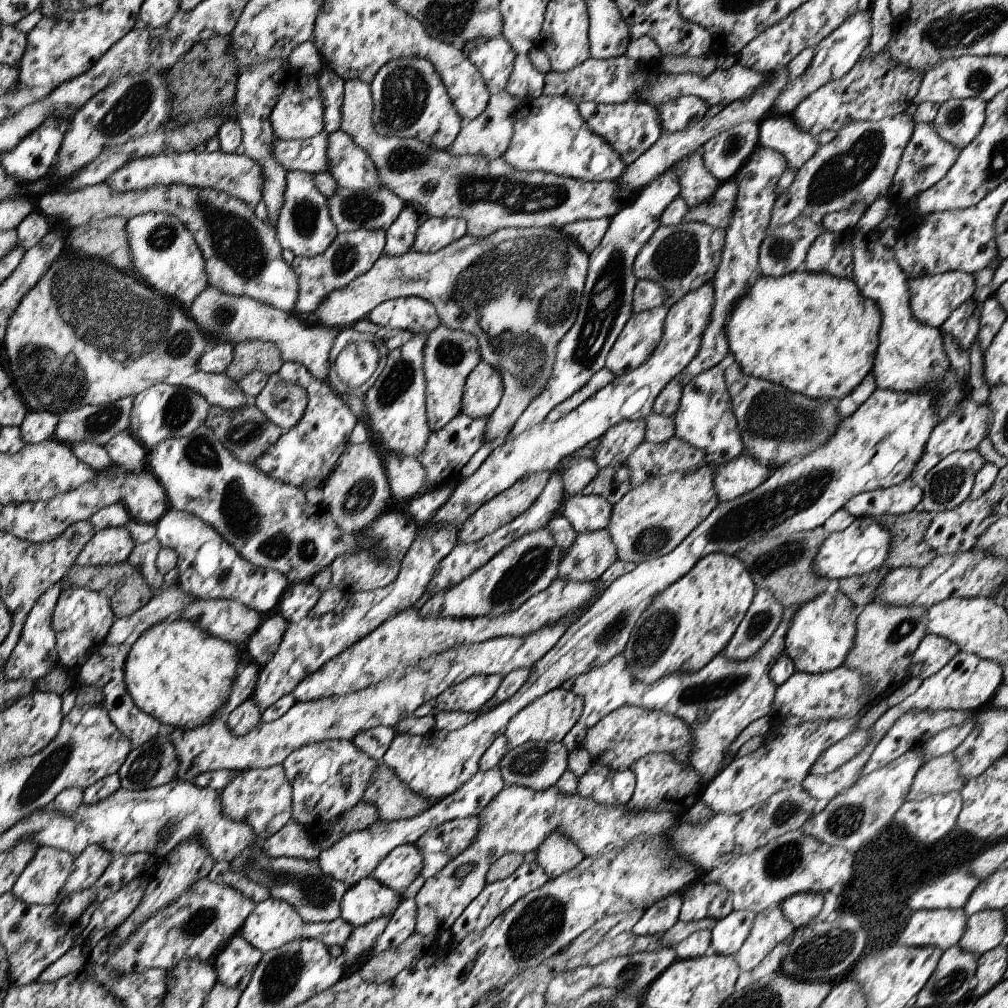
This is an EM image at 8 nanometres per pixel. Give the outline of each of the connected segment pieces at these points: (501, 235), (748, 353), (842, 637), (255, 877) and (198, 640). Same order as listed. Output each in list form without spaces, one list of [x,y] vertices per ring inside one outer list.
[[[508,227],[498,229],[496,232],[489,234],[484,238],[474,238],[472,235],[464,235],[460,240],[452,242],[448,246],[437,250],[434,253],[424,253],[418,251],[408,251],[402,256],[388,256],[387,254],[381,254],[375,265],[372,266],[367,273],[355,278],[350,285],[344,286],[343,289],[336,290],[331,293],[321,306],[315,312],[316,324],[322,324],[322,326],[328,326],[328,328],[346,329],[352,327],[359,320],[368,317],[368,314],[377,307],[380,303],[400,298],[400,297],[420,297],[427,301],[430,301],[436,308],[440,321],[444,326],[450,328],[450,330],[462,330],[468,334],[473,334],[478,339],[480,346],[481,361],[488,362],[492,368],[498,369],[500,372],[500,378],[502,378],[502,384],[504,384],[504,394],[498,408],[494,410],[490,417],[488,417],[488,424],[486,430],[484,430],[484,444],[489,444],[496,440],[496,442],[504,442],[508,437],[516,420],[522,416],[522,413],[534,398],[536,394],[540,394],[544,390],[544,386],[548,384],[548,378],[552,376],[552,368],[554,368],[554,358],[556,356],[556,346],[560,342],[560,338],[564,338],[566,332],[572,328],[572,324],[576,320],[576,316],[579,312],[580,299],[582,298],[583,290],[585,287],[585,280],[587,277],[589,255],[582,250],[582,248],[572,243],[570,238],[565,234],[562,229],[553,229],[550,227]]]
[[[801,269],[778,278],[759,276],[748,294],[734,304],[724,332],[730,353],[745,375],[775,382],[808,398],[839,399],[850,396],[873,372],[881,324],[880,308],[864,298],[854,280]]]
[[[840,589],[836,592],[824,591],[814,600],[803,603],[802,608],[792,618],[792,626],[788,624],[784,642],[785,653],[794,662],[796,671],[818,674],[841,667],[846,660],[846,654],[854,646],[856,619],[860,613],[860,608]]]
[[[257,843],[252,850],[244,850],[244,854],[234,858],[230,866],[234,872],[244,874],[248,880],[269,888],[272,897],[291,903],[299,911],[304,922],[332,922],[341,916],[340,904],[348,890],[344,882],[322,874],[321,862],[320,858],[270,856]]]
[[[166,619],[148,628],[133,642],[124,664],[124,682],[134,704],[156,718],[160,724],[175,729],[194,730],[212,722],[216,714],[227,705],[228,698],[235,689],[236,662],[238,652],[227,640],[208,634],[207,630],[190,620]]]

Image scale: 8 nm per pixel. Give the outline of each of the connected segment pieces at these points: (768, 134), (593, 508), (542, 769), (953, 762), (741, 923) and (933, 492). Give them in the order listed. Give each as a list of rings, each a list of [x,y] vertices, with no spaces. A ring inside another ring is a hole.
[[[768,114],[759,128],[759,145],[782,154],[786,166],[794,172],[816,154],[820,145],[816,137],[798,130],[792,116]]]
[[[580,493],[576,496],[567,495],[560,506],[560,514],[570,521],[578,534],[584,534],[607,529],[612,507],[601,496],[582,496]]]
[[[528,741],[516,748],[509,749],[498,764],[506,787],[518,785],[532,788],[534,792],[544,792],[552,788],[568,766],[568,750],[560,742]]]
[[[953,753],[928,760],[914,777],[906,801],[924,800],[935,794],[960,791],[965,785],[960,776],[960,762]]]
[[[733,910],[728,916],[721,918],[716,923],[716,928],[711,930],[712,940],[710,941],[710,946],[706,950],[706,955],[710,954],[724,954],[724,955],[735,955],[750,934],[752,930],[752,924],[754,924],[754,918],[756,918],[756,913],[754,912],[744,912],[744,910],[736,911]]]
[[[977,449],[954,451],[945,456],[940,460],[939,465],[934,466],[926,473],[925,478],[921,481],[924,496],[915,510],[918,512],[924,510],[935,516],[944,510],[952,510],[956,506],[960,506],[964,500],[968,499],[976,474],[982,470],[984,464],[986,464],[986,460]]]

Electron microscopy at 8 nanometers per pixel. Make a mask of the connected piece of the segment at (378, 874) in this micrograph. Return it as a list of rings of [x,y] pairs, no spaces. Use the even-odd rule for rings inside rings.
[[[416,844],[400,845],[376,866],[371,876],[398,894],[404,894],[406,888],[422,874],[422,868],[424,854],[420,854]]]

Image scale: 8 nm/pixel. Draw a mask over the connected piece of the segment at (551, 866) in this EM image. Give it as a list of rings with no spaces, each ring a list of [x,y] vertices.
[[[554,832],[536,848],[535,861],[542,866],[548,878],[554,878],[578,866],[584,857],[574,840]]]

